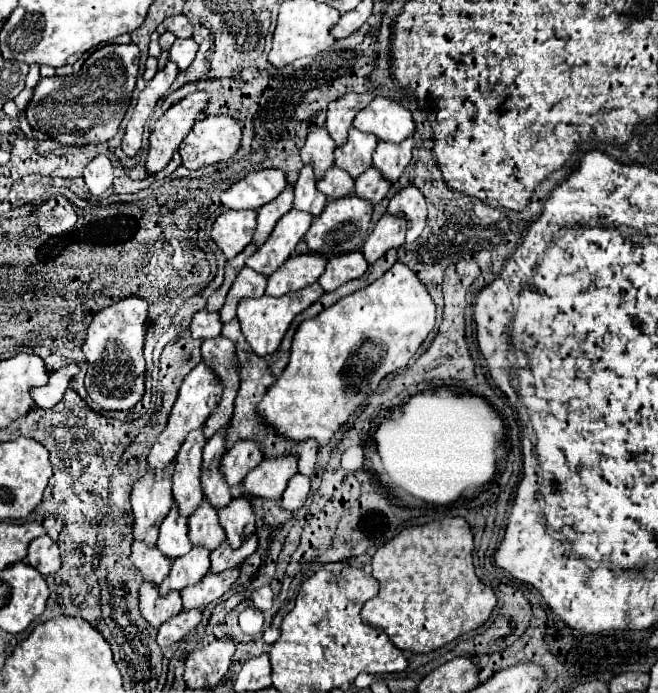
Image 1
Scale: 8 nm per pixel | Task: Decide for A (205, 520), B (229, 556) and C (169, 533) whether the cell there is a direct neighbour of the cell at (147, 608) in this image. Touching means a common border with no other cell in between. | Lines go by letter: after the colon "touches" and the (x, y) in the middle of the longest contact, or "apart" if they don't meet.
A: apart
B: apart
C: apart

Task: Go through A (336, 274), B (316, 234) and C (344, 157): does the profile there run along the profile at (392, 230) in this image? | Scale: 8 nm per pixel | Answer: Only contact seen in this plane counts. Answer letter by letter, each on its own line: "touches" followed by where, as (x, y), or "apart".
A: touches (364, 258)
B: touches (364, 241)
C: apart

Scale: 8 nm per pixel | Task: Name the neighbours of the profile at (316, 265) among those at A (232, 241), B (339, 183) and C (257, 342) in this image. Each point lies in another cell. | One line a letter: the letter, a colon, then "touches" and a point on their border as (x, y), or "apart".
A: apart
B: apart
C: touches (290, 292)

